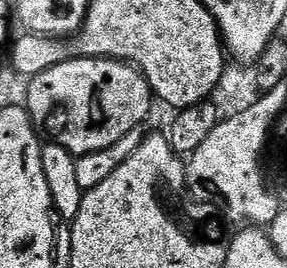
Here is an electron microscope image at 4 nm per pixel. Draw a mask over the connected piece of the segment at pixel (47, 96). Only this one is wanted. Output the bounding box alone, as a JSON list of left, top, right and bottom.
[27,59,155,157]

